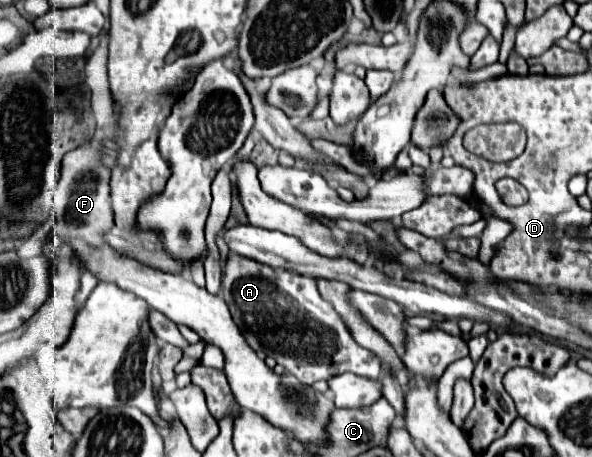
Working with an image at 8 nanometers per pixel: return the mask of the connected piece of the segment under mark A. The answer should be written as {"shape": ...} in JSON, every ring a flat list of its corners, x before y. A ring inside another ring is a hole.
{"shape":[[237,255,227,259,223,289,223,299,247,343,253,349,265,351,301,383,313,385,315,381,331,379,347,371,361,377,379,379,379,357,353,341,341,317,331,309,331,305,327,305,327,301,321,299,311,277,285,269,277,271,269,265]]}

